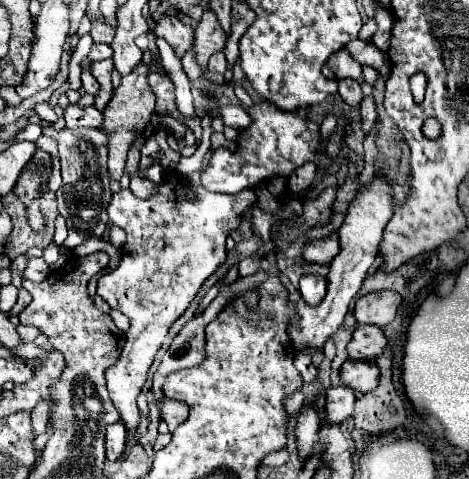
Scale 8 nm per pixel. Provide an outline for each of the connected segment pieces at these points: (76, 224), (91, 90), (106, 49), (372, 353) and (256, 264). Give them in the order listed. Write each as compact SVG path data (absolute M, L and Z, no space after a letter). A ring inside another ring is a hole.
M60 129L52 131L58 141L62 163L62 187L58 189L58 211L68 223L68 237L62 243L64 249L74 249L90 237L102 237L108 225L106 207L110 203L110 177L108 177L108 141L110 135L104 129Z
M83 71L81 74L82 86L85 92L95 96L99 90L99 84L96 79L92 76L91 72Z
M94 43L94 45L92 45L92 51L90 51L88 57L90 57L92 61L110 59L110 57L112 57L112 49L110 49L110 45L106 45L106 43Z
M358 325L352 335L352 341L348 343L348 353L350 353L350 359L370 361L380 357L386 345L388 345L388 339L380 327Z
M246 257L246 259L242 259L240 265L238 265L238 267L240 267L238 273L240 273L242 277L256 273L256 271L260 269L260 261L262 261L262 259L254 259L254 257Z

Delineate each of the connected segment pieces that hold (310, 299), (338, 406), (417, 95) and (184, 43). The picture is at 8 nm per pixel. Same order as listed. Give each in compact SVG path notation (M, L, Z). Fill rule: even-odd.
M304 275L300 279L300 295L308 305L318 305L322 297L326 297L326 279L316 275Z
M340 385L340 387L330 387L326 391L326 417L328 423L342 423L344 419L348 419L354 411L354 403L356 403L356 395L350 387Z
M424 73L412 75L412 77L410 77L410 87L412 87L414 99L416 99L416 101L422 101L422 99L424 99L424 87L426 87L426 75L424 75Z
M162 16L156 23L154 33L158 37L164 37L174 47L178 57L182 57L194 41L194 29L184 21L180 21L177 16Z

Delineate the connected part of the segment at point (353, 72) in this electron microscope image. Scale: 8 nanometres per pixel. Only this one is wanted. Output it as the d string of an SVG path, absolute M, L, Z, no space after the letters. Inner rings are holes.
M340 49L338 53L334 53L334 55L330 57L328 67L332 69L332 73L334 73L338 79L350 77L350 79L356 79L360 85L364 83L362 65L358 65L358 63L352 59L352 55L348 53L348 49Z

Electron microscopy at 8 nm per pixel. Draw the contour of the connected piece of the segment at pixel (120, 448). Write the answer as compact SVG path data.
M122 421L106 427L106 459L116 461L126 449L126 427Z

